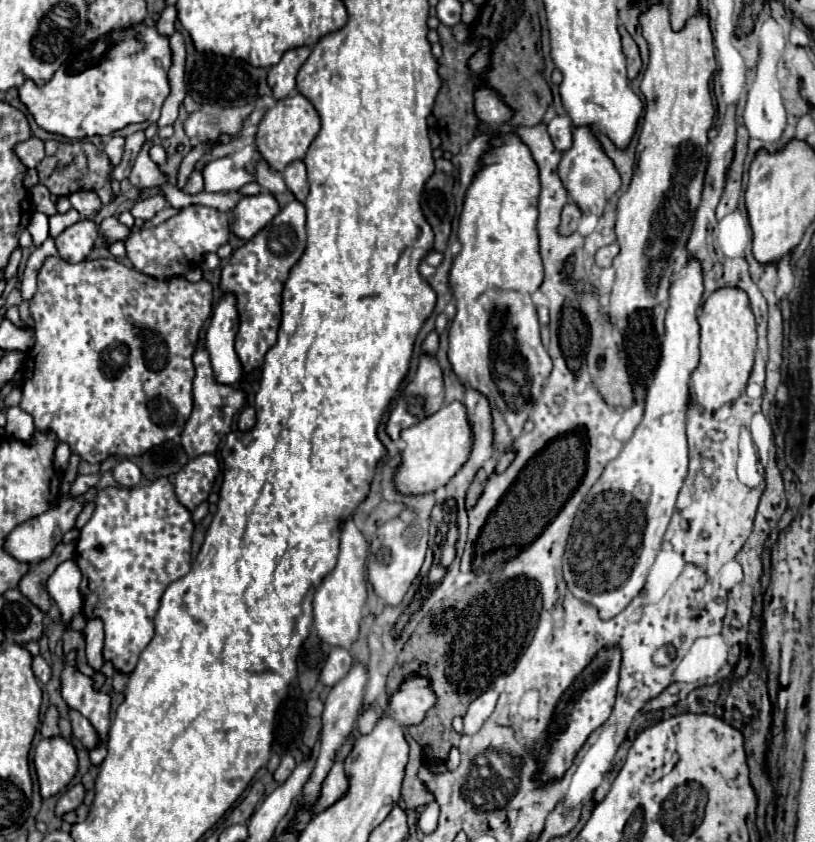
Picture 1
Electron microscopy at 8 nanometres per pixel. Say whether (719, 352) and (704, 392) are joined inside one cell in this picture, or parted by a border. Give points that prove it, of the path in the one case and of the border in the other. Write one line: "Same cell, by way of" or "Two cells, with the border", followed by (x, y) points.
Same cell, by way of (711, 375)

